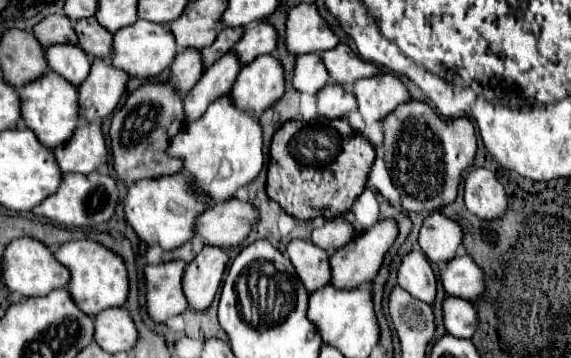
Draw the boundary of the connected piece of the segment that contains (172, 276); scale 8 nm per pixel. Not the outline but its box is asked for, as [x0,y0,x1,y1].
[143,261,187,323]

